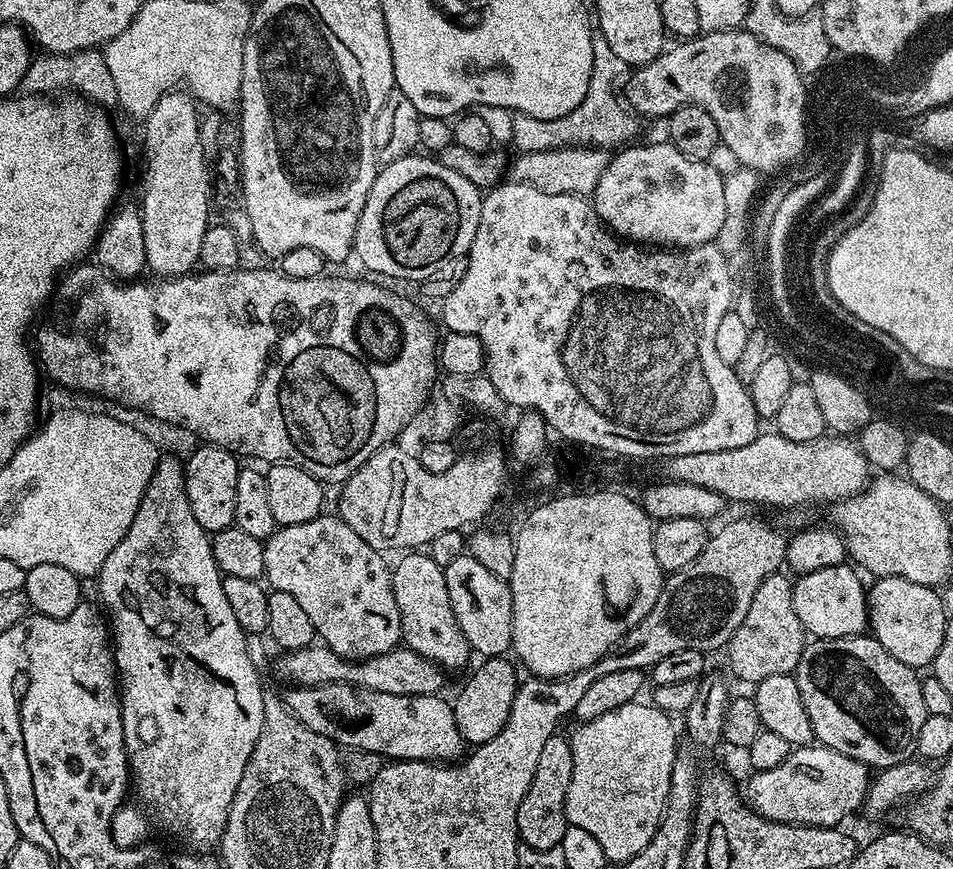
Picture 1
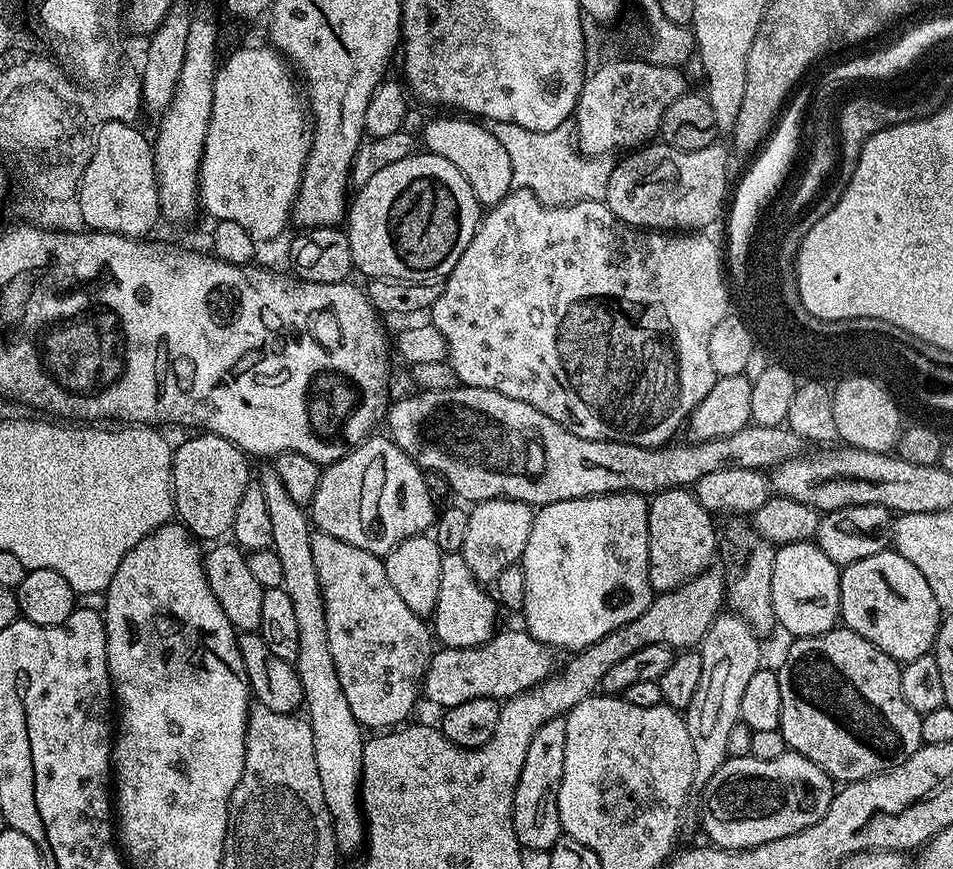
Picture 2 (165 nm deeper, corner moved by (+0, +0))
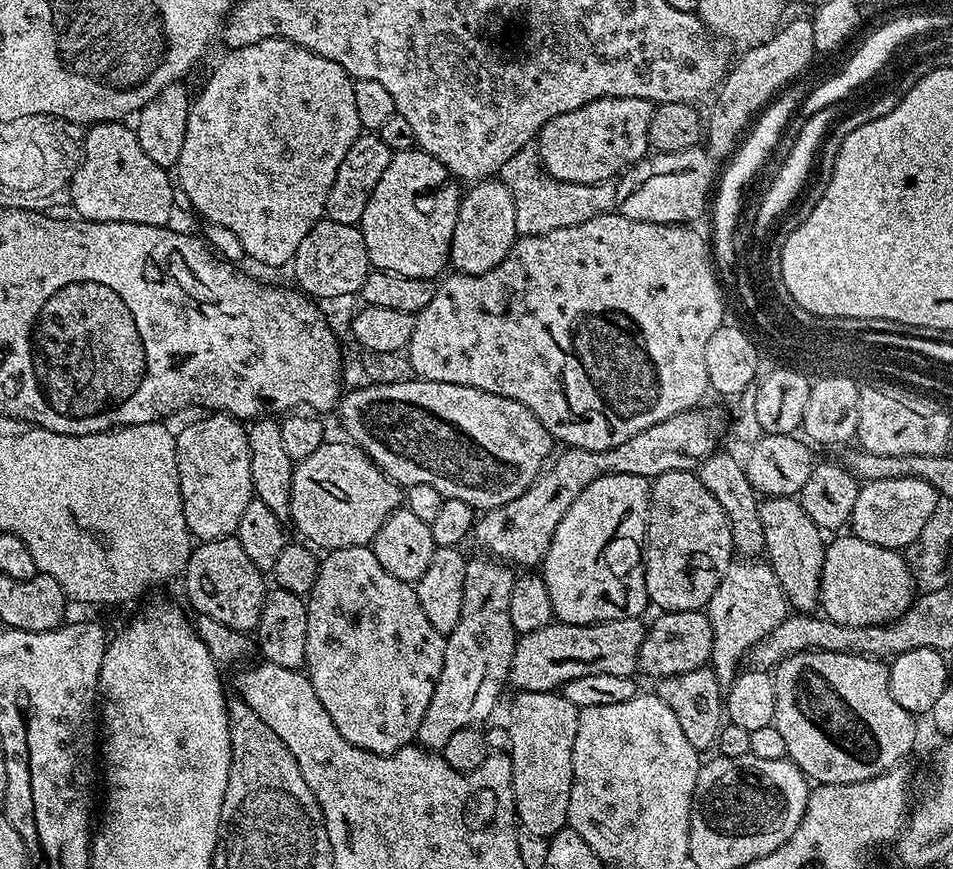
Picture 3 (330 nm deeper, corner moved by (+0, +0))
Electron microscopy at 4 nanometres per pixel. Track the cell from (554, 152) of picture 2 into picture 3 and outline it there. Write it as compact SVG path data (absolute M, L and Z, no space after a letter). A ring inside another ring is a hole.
M532 146L518 150L518 154L514 154L514 158L500 168L498 176L514 198L516 230L520 236L537 236L550 230L562 230L566 226L578 226L617 207L615 179L597 184L562 182L544 169L539 151Z

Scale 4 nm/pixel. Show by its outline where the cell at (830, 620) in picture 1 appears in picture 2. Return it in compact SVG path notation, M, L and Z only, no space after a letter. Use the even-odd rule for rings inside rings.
M803 540L793 544L781 544L776 548L774 558L774 582L770 586L772 605L776 623L789 632L789 637L817 636L837 627L840 620L840 573L841 565L830 562L826 554L812 540Z

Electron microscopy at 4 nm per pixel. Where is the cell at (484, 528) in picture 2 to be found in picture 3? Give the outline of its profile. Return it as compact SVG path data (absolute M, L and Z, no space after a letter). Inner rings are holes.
M495 558L483 559L469 559L466 566L462 614L458 626L447 633L442 674L438 674L434 698L430 698L422 726L416 731L416 740L422 748L443 750L457 730L483 725L483 720L495 710L512 674L518 634L514 622L510 622L510 590L514 590L517 573Z

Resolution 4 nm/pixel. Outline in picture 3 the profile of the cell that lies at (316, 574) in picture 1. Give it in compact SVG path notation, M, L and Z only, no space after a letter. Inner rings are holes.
M371 547L333 548L325 556L306 600L306 675L346 742L389 756L416 740L426 706L434 698L438 674L442 674L446 636L426 622L415 587L407 580L394 578L390 570L382 570L382 562L378 562Z

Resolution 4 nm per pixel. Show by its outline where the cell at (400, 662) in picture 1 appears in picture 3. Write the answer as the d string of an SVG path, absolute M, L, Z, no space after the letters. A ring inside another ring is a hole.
M622 618L621 620L607 620L601 624L561 624L553 622L542 626L542 630L534 630L533 632L525 632L517 639L516 649L514 650L514 658L512 659L512 674L510 684L516 692L555 692L563 689L566 682L570 682L574 678L586 678L586 674L618 674L619 676L632 676L637 671L640 662L640 651L642 650L642 642L644 641L644 633L646 624L640 618Z

